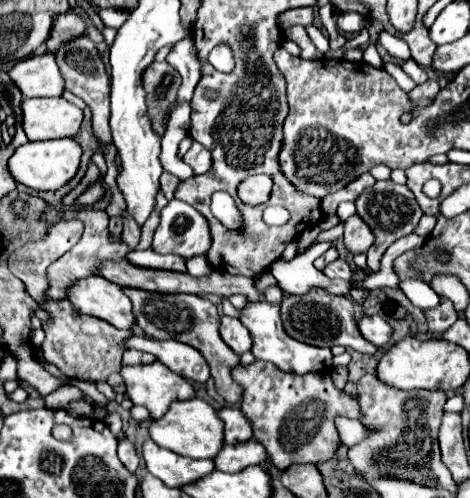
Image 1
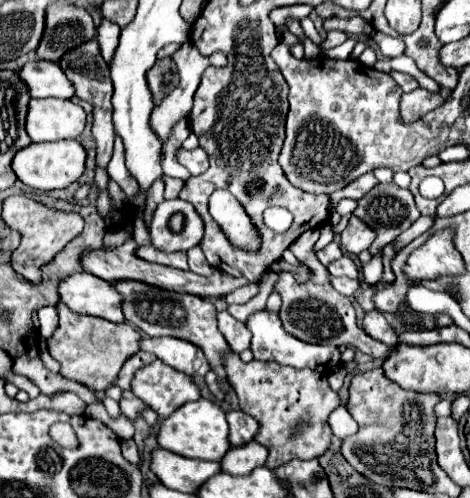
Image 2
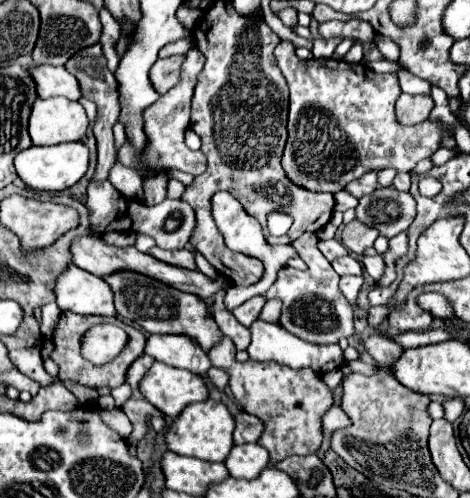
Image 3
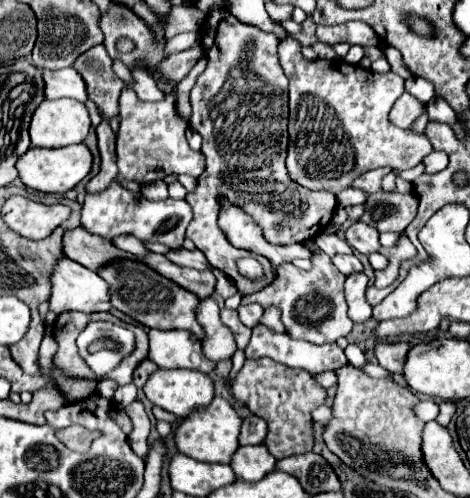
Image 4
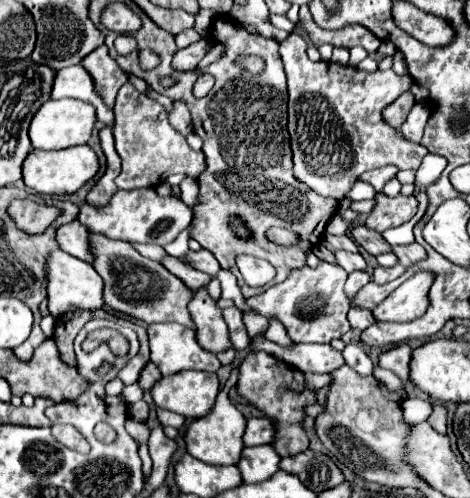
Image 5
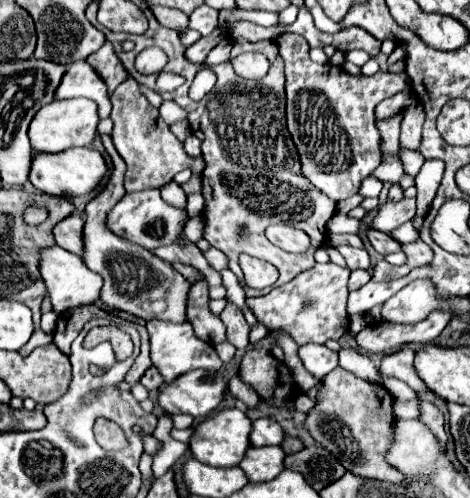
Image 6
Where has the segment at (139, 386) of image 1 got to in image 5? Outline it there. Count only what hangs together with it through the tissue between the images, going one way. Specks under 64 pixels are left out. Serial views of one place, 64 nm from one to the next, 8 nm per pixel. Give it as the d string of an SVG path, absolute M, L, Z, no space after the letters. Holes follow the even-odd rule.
M184 370L164 376L152 386L152 398L158 408L176 412L194 420L206 416L218 396L218 376L214 372Z

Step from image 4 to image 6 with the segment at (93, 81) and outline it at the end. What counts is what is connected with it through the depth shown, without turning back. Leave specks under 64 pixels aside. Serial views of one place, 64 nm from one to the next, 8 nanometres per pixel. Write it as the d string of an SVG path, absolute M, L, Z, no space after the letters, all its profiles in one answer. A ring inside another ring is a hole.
M106 42L98 52L94 52L92 56L88 56L90 66L102 76L102 80L108 86L108 92L112 92L118 84L122 84L126 80L126 68L120 64L112 42Z

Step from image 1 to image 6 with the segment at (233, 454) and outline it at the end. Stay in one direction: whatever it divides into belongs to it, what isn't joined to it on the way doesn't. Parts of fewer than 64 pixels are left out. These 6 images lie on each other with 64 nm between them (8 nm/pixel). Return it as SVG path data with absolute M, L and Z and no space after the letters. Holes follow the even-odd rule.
M252 446L240 462L240 468L246 472L250 482L268 482L284 470L284 458L286 452L282 450L282 446Z

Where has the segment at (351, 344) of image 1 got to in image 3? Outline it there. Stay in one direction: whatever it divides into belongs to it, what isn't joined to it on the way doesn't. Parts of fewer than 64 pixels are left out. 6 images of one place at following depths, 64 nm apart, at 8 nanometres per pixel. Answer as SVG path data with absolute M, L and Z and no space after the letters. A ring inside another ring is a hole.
M302 234L298 240L292 242L292 246L298 250L300 258L308 264L308 270L294 270L294 268L282 268L278 272L278 280L262 294L266 300L278 298L282 302L282 316L280 326L286 328L290 334L312 342L312 344L332 344L340 338L348 338L354 332L354 314L352 306L344 298L344 294L338 288L340 276L334 272L332 264L324 258L322 252L318 252L316 246L318 238L316 234ZM316 302L322 302L316 306ZM324 304L328 308L324 308ZM310 306L316 306L314 312L308 312ZM372 336L372 338L362 340L362 344L370 352L370 356L388 372L390 372L392 364L404 352L404 348L398 342L394 342L392 338L386 338L386 336Z

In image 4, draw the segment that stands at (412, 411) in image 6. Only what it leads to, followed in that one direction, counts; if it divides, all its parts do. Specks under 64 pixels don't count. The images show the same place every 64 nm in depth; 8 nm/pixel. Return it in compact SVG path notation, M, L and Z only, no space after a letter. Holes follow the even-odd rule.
M424 398L414 406L414 414L422 420L422 422L430 422L434 420L434 416L438 416L438 402L432 398Z

